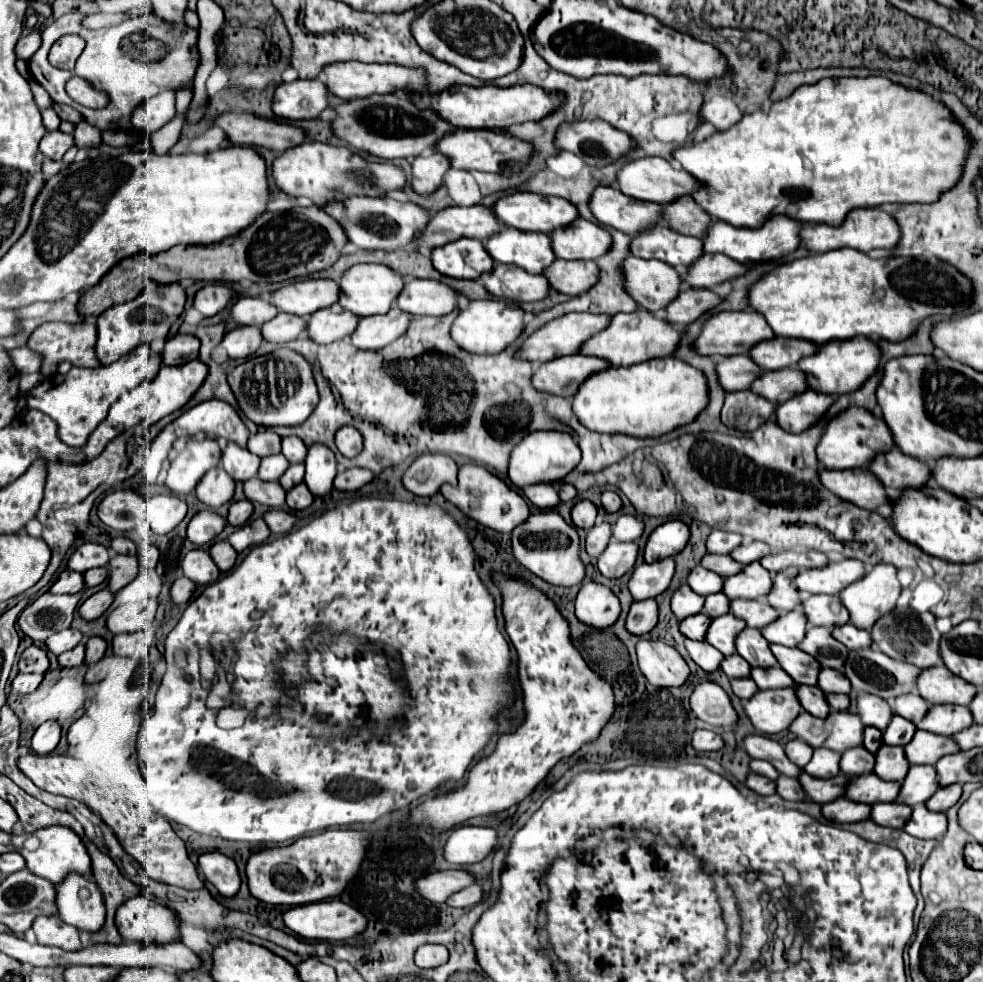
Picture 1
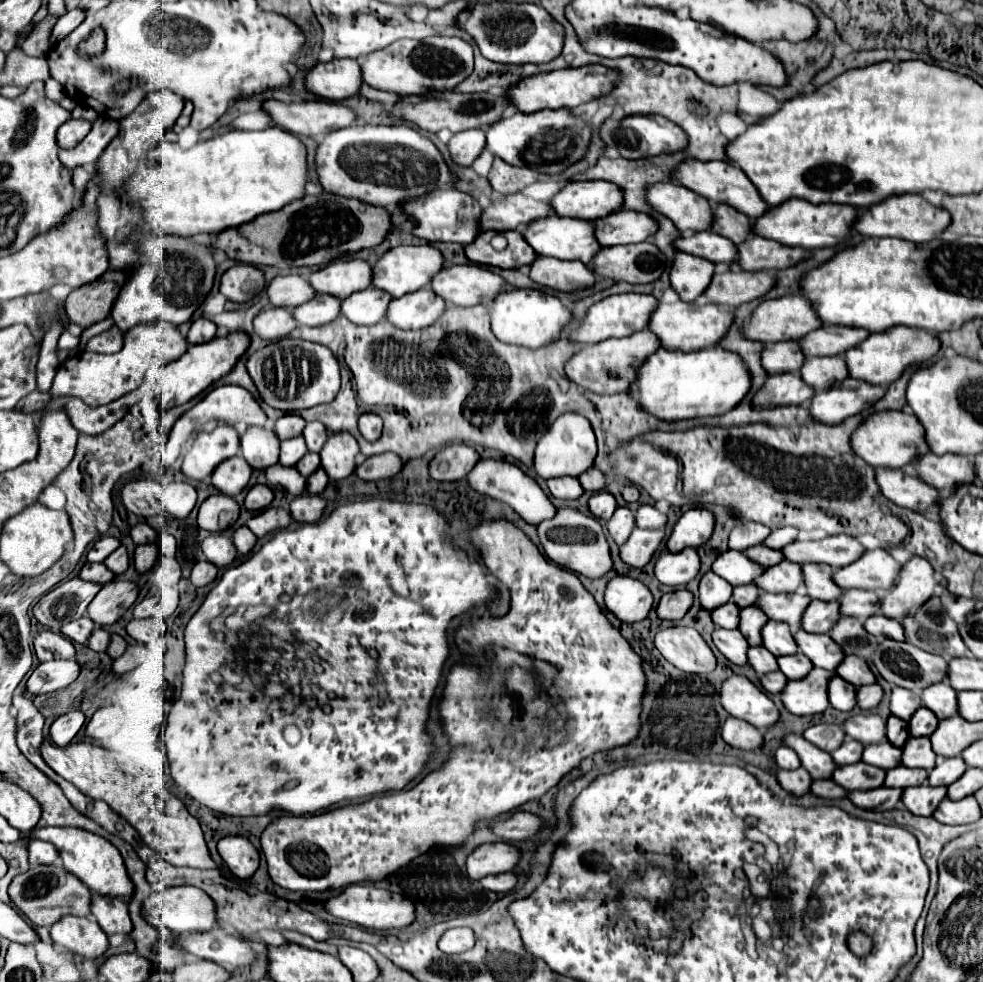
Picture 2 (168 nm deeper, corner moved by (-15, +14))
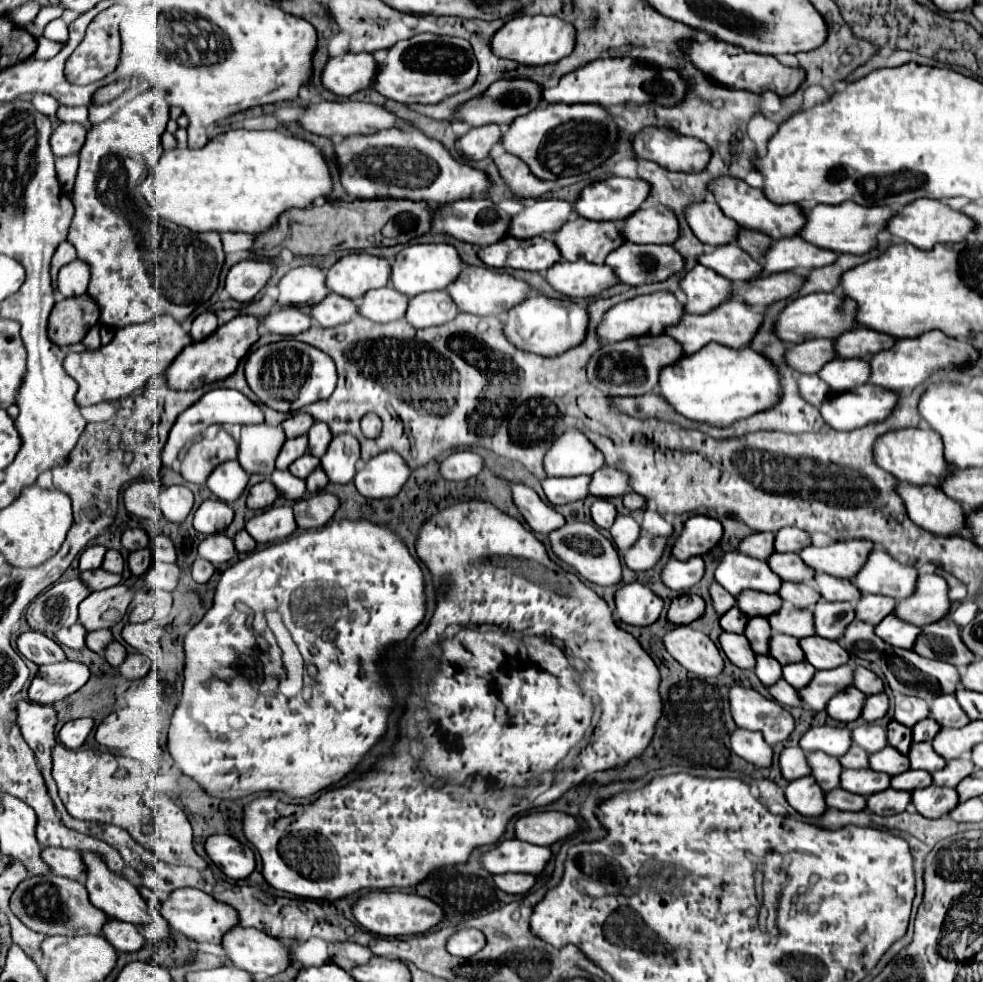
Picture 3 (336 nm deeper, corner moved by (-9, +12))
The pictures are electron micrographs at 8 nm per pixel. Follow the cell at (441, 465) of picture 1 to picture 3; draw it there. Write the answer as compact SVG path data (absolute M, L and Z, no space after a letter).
M455 451L441 463L441 477L447 481L465 481L477 475L483 467L483 459L473 451Z

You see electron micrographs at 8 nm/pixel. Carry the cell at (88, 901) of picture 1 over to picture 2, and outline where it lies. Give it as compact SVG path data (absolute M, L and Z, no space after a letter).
M93 897L91 903L91 915L97 919L99 927L107 935L129 935L133 929L133 923L127 913L127 903L123 899L111 899L111 897Z

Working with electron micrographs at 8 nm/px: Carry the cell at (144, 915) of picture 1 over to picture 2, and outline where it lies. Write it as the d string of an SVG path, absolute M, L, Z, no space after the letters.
M171 887L161 893L151 893L143 903L143 917L157 929L171 929L173 933L203 933L211 931L217 923L215 901L197 887Z

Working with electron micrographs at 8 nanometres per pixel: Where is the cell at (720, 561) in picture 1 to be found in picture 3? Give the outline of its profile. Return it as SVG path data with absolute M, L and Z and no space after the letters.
M773 553L767 559L767 565L775 575L779 575L783 581L811 581L813 579L813 569L809 569L797 553Z

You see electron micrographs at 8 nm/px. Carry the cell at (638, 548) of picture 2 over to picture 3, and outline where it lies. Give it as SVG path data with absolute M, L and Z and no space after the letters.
M641 533L637 543L633 543L633 547L629 547L629 551L623 553L625 565L633 571L651 569L661 559L665 543L667 543L665 537L653 537L653 535Z

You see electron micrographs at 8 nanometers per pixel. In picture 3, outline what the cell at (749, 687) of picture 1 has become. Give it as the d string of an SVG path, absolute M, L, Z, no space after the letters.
M779 679L777 683L769 685L767 689L769 689L771 697L773 697L777 703L781 703L781 705L789 705L789 707L803 707L803 703L801 703L801 699L799 699L797 691L795 691L795 689L785 681L785 679Z

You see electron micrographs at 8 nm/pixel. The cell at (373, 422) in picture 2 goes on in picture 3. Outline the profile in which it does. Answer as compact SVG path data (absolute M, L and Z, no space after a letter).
M367 413L367 415L361 419L361 431L363 431L365 437L375 439L375 437L381 433L381 419L379 419L375 413Z

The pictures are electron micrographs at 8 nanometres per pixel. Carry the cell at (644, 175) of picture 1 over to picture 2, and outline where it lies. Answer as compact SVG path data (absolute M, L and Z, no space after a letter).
M685 159L677 169L673 169L671 179L681 181L687 189L703 195L709 201L717 201L717 203L725 203L731 205L735 209L739 209L739 213L757 219L761 217L769 205L759 197L759 191L755 191L755 185L751 185L749 177L743 173L743 169L739 169L733 163L727 161L697 161L697 159Z

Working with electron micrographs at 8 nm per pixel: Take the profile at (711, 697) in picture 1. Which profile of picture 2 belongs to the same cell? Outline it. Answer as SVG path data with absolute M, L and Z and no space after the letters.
M733 675L721 687L721 703L729 715L767 731L779 721L777 705L747 677Z

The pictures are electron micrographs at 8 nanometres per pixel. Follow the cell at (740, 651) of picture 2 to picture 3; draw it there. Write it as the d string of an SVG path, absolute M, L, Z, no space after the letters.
M723 631L719 635L719 643L721 643L721 649L727 655L727 659L733 665L737 665L739 669L753 669L755 667L755 653L751 651L745 635Z

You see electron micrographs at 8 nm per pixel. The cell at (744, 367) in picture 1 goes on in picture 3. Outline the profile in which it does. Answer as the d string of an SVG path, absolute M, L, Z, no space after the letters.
M807 339L785 351L785 361L799 373L817 373L831 359L835 359L833 339Z

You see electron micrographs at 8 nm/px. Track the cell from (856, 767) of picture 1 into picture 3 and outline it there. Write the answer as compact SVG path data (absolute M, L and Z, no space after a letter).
M885 747L877 753L869 755L869 767L873 771L883 771L887 775L897 775L909 769L909 759L901 755L899 751L893 751L893 747Z

